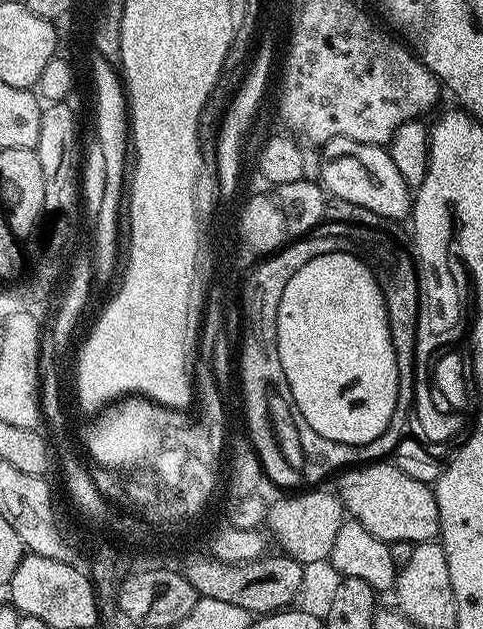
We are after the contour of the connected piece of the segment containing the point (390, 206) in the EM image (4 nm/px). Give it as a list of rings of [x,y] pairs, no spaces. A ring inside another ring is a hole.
[[[335,137],[319,150],[321,173],[319,180],[332,197],[366,207],[386,221],[403,222],[414,209],[414,193],[406,179],[394,167],[394,159],[382,145],[358,143],[354,139]]]

